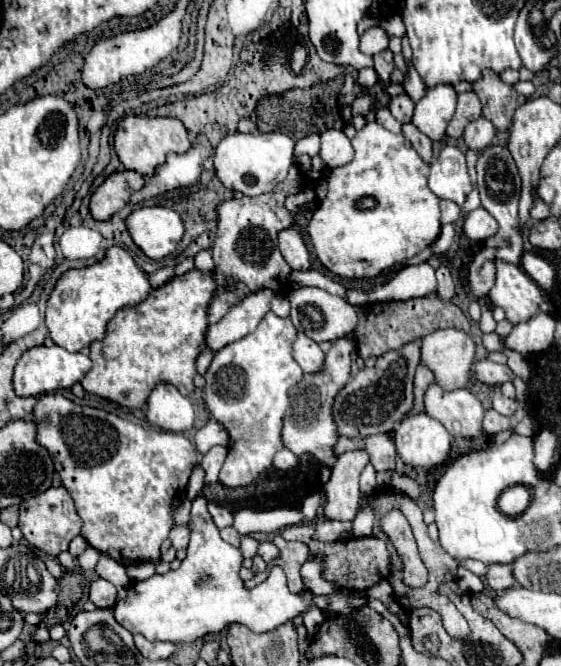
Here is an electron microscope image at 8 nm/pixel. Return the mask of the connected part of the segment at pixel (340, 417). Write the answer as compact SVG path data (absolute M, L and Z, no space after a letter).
M412 341L400 349L380 355L372 371L362 369L346 387L342 387L332 407L338 435L350 439L366 439L376 433L392 433L394 427L412 411L414 371L420 365L420 357L420 341Z

